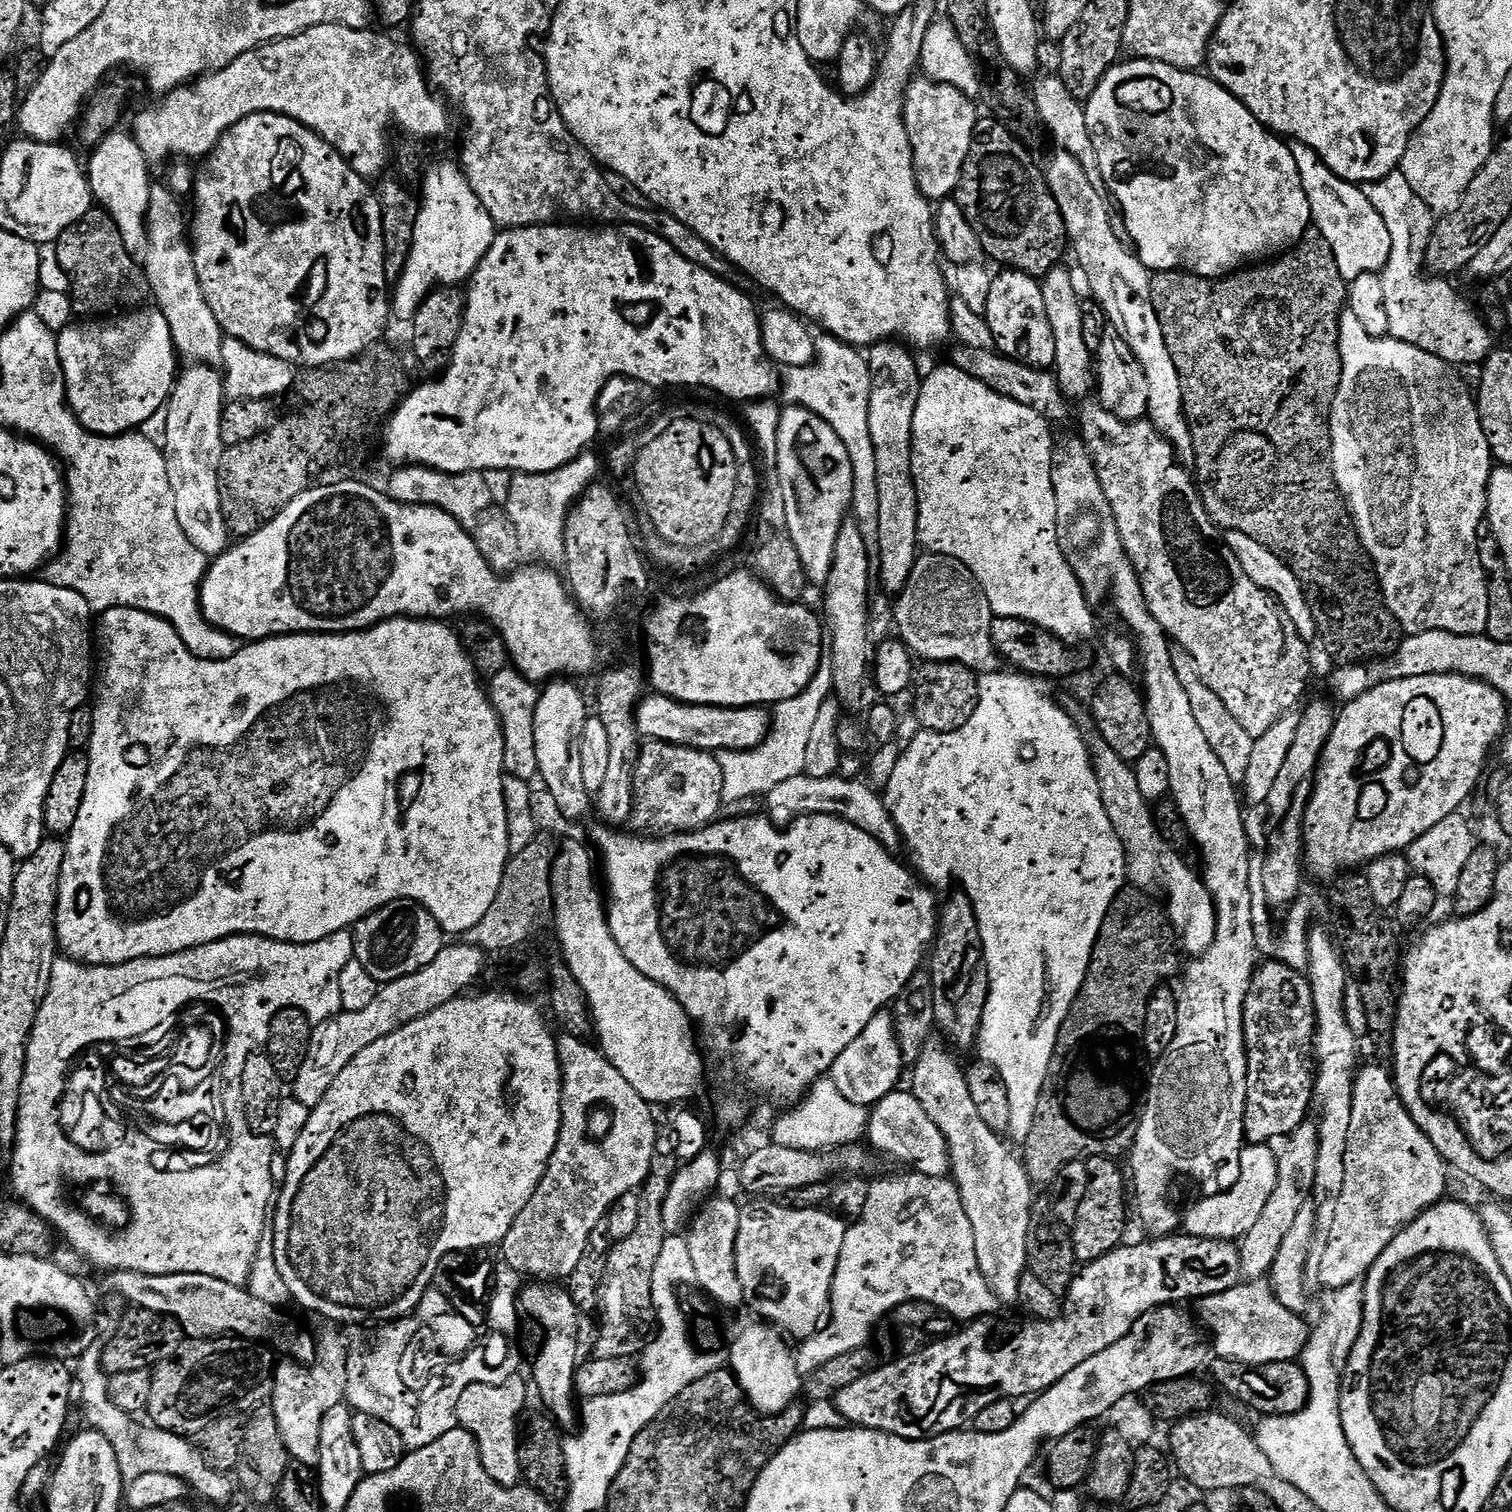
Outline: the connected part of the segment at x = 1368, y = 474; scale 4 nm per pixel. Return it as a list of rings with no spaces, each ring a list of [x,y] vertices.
[[[1344,310],[1340,314],[1340,384],[1336,387],[1336,396],[1332,400],[1332,410],[1328,413],[1328,439],[1330,441],[1330,467],[1332,476],[1336,480],[1336,488],[1340,491],[1340,495],[1344,498],[1344,507],[1348,509],[1348,515],[1351,519],[1352,526],[1356,530],[1356,537],[1360,540],[1360,546],[1365,556],[1368,557],[1371,567],[1376,573],[1378,587],[1381,596],[1384,597],[1384,605],[1388,608],[1388,613],[1392,619],[1396,621],[1401,633],[1413,636],[1414,634],[1422,634],[1430,630],[1442,630],[1450,634],[1466,634],[1467,636],[1478,636],[1486,633],[1486,618],[1488,617],[1488,578],[1484,574],[1484,568],[1480,565],[1480,557],[1476,555],[1476,541],[1482,535],[1482,525],[1486,520],[1486,511],[1488,508],[1488,479],[1492,476],[1494,467],[1494,457],[1486,434],[1482,430],[1482,422],[1480,421],[1480,409],[1476,407],[1476,396],[1468,393],[1468,388],[1455,376],[1453,365],[1446,363],[1442,358],[1438,358],[1429,352],[1423,352],[1421,348],[1410,346],[1409,344],[1401,344],[1399,342],[1378,342],[1377,337],[1366,334],[1366,330],[1362,330],[1362,326],[1358,322],[1358,318],[1354,318],[1354,314]]]

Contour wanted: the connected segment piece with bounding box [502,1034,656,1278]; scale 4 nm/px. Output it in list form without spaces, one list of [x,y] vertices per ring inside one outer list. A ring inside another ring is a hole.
[[[564,1034],[557,1039],[556,1049],[560,1059],[560,1080],[564,1084],[560,1095],[560,1137],[556,1143],[554,1154],[546,1166],[542,1182],[538,1182],[538,1190],[534,1194],[534,1198],[530,1198],[530,1202],[526,1202],[526,1210],[522,1210],[522,1214],[518,1214],[518,1218],[514,1218],[514,1226],[510,1226],[502,1245],[502,1251],[504,1251],[503,1263],[513,1273],[523,1274],[525,1277],[527,1275],[532,1276],[528,1278],[556,1278],[552,1276],[567,1278],[574,1270],[574,1266],[578,1266],[578,1261],[582,1259],[584,1251],[590,1247],[591,1240],[588,1239],[591,1238],[592,1231],[599,1224],[601,1227],[602,1221],[607,1217],[608,1209],[611,1208],[613,1202],[622,1198],[622,1194],[641,1187],[654,1171],[652,1159],[656,1156],[656,1116],[652,1113],[655,1112],[653,1105],[648,1104],[646,1098],[642,1098],[642,1094],[638,1094],[638,1090],[634,1090],[634,1086],[630,1086],[630,1082],[626,1082],[626,1078],[622,1078],[622,1074],[618,1074],[618,1070],[604,1057],[604,1053],[600,1051],[599,1047],[588,1040],[580,1040],[576,1036]]]

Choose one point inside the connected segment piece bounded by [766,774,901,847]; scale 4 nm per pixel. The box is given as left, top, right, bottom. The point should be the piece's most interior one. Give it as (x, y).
(851, 800)

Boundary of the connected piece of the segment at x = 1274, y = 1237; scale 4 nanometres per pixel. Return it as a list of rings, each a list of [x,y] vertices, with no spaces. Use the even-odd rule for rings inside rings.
[[[1305,1120],[1281,1141],[1276,1155],[1275,1188],[1262,1213],[1239,1243],[1240,1272],[1247,1281],[1263,1279],[1273,1266],[1278,1250],[1293,1225],[1298,1211],[1311,1199],[1314,1191],[1315,1166],[1319,1154],[1318,1125]]]

